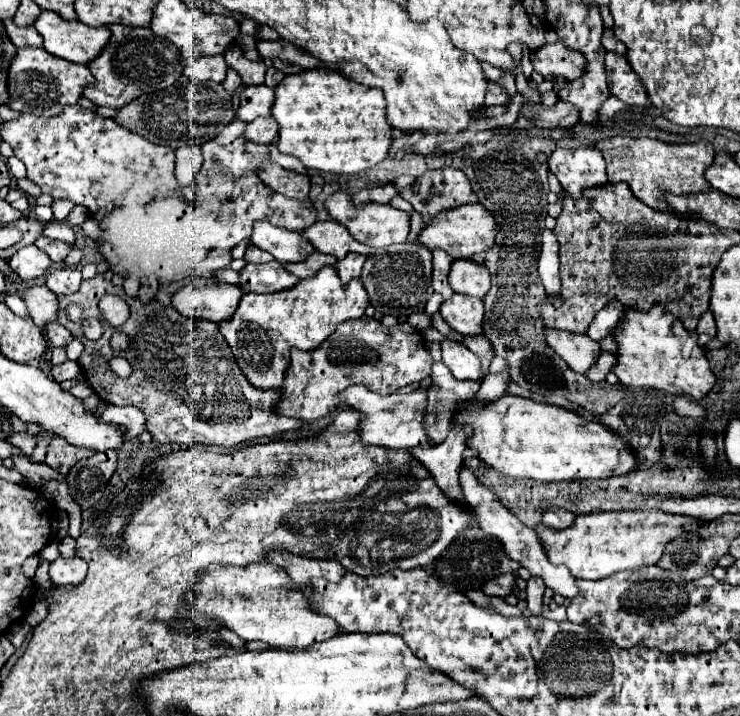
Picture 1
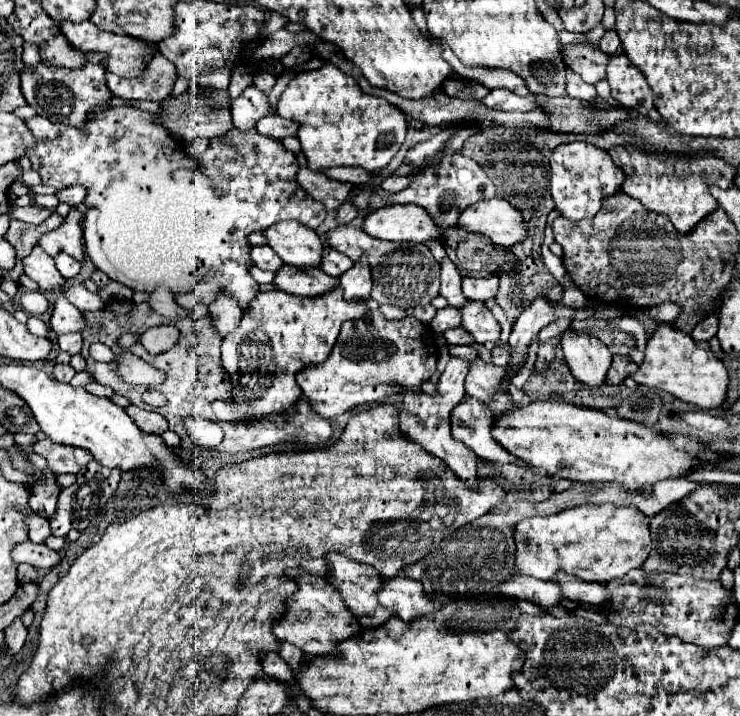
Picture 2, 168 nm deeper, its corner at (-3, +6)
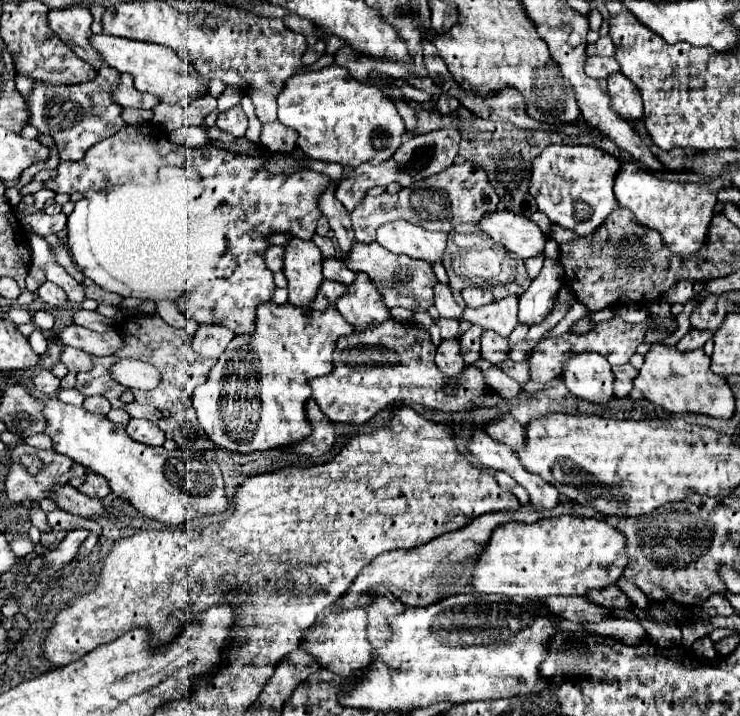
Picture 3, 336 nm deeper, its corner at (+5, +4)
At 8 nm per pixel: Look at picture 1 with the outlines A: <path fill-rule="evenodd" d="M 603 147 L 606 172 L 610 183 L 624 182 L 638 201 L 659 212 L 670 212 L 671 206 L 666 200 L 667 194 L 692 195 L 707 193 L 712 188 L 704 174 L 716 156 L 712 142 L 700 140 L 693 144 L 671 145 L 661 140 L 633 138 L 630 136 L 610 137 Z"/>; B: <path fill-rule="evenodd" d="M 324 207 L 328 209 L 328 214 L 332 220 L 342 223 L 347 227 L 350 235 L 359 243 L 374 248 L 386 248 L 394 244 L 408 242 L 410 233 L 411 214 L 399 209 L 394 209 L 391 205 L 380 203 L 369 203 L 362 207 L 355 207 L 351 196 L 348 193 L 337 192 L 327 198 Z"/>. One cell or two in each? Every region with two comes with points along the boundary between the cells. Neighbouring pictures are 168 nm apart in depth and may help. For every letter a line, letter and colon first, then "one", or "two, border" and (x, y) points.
A: one
B: one

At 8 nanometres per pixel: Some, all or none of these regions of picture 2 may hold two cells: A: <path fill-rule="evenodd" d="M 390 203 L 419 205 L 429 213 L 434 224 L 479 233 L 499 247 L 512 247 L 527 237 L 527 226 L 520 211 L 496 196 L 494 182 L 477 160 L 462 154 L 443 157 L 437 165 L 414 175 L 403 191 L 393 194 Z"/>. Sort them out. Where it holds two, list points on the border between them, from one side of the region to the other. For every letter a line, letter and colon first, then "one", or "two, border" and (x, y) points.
A: two, border (495, 196), (491, 199), (478, 200), (470, 204), (458, 216), (453, 225)

